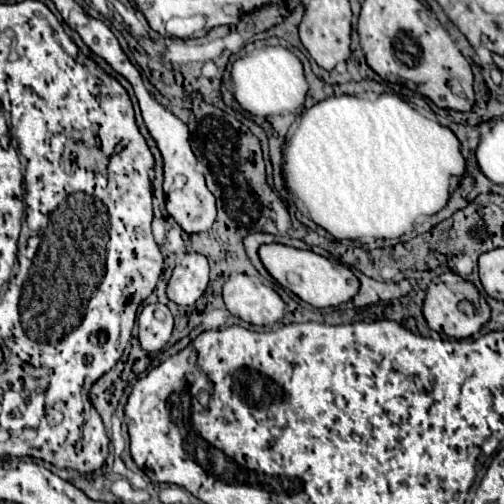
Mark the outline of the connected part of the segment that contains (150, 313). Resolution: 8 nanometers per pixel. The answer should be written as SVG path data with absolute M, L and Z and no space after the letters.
M148 304L138 316L138 340L146 352L160 352L172 334L172 314L164 304Z

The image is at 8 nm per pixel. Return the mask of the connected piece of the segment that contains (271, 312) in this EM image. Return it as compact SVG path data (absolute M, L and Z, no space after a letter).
M232 274L224 284L224 302L230 314L254 326L272 326L284 318L284 300L268 286L244 274Z

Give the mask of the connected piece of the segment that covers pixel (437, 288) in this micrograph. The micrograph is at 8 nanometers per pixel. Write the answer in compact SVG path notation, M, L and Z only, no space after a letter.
M446 272L446 274L442 274L430 282L430 286L426 290L426 298L424 298L424 318L426 318L428 326L432 330L436 330L438 334L446 334L448 338L456 338L456 340L462 340L462 338L476 334L490 320L490 306L486 304L486 300L482 296L478 296L478 300L474 302L474 308L476 308L474 318L468 318L466 314L462 314L458 310L458 302L466 298L466 294L460 290L462 282L464 280L460 276Z

